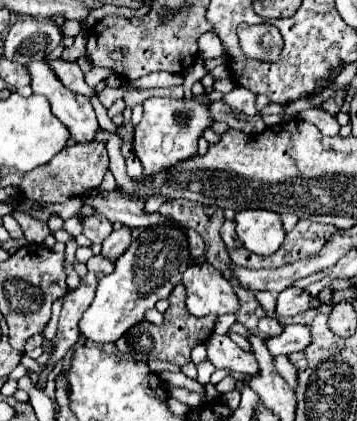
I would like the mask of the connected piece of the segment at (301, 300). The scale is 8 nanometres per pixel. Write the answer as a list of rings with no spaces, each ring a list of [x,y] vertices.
[[[287,288],[277,296],[275,316],[297,316],[309,308],[311,296],[299,288]]]

